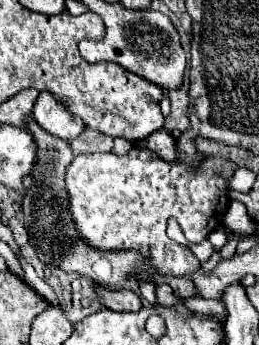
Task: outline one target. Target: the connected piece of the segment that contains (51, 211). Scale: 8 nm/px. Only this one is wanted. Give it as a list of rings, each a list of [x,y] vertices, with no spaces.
[[[30,119],[28,131],[32,133],[32,137],[38,143],[38,163],[34,165],[34,171],[32,171],[34,187],[26,189],[22,209],[24,209],[26,231],[30,235],[30,245],[36,249],[40,261],[44,261],[48,265],[56,265],[66,273],[78,273],[78,275],[90,277],[98,285],[116,285],[118,281],[124,281],[130,275],[140,273],[140,281],[144,281],[144,277],[146,277],[146,281],[166,281],[174,289],[174,293],[180,301],[198,297],[198,291],[196,291],[194,283],[190,283],[188,277],[160,275],[160,273],[152,271],[146,263],[142,263],[142,259],[136,251],[106,253],[106,251],[96,251],[96,249],[90,249],[88,245],[84,245],[84,241],[78,237],[78,233],[74,229],[74,223],[72,223],[72,217],[68,211],[68,193],[64,187],[64,173],[72,161],[72,149],[68,145],[68,141],[58,139],[58,137],[46,133],[44,129],[40,129],[34,119]]]

